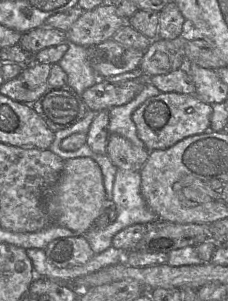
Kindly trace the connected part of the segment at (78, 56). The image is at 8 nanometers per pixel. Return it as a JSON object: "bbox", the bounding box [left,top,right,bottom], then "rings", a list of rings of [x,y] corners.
{"bbox":[59,40,102,96],"rings":[[[67,40],[68,49],[59,61],[59,66],[67,74],[67,85],[81,96],[89,87],[102,80],[92,69],[88,60],[88,48]]]}

